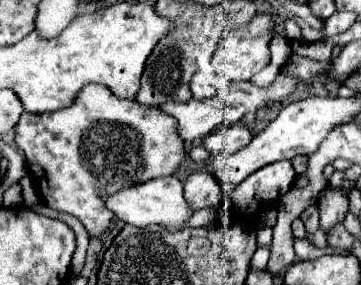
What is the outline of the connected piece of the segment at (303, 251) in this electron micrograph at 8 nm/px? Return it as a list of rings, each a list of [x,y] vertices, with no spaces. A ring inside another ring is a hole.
[[[295,240],[295,254],[297,258],[301,260],[315,260],[319,256],[325,256],[325,254],[345,254],[343,250],[337,250],[337,248],[331,248],[331,246],[325,246],[325,248],[315,248],[311,242],[307,240]]]

